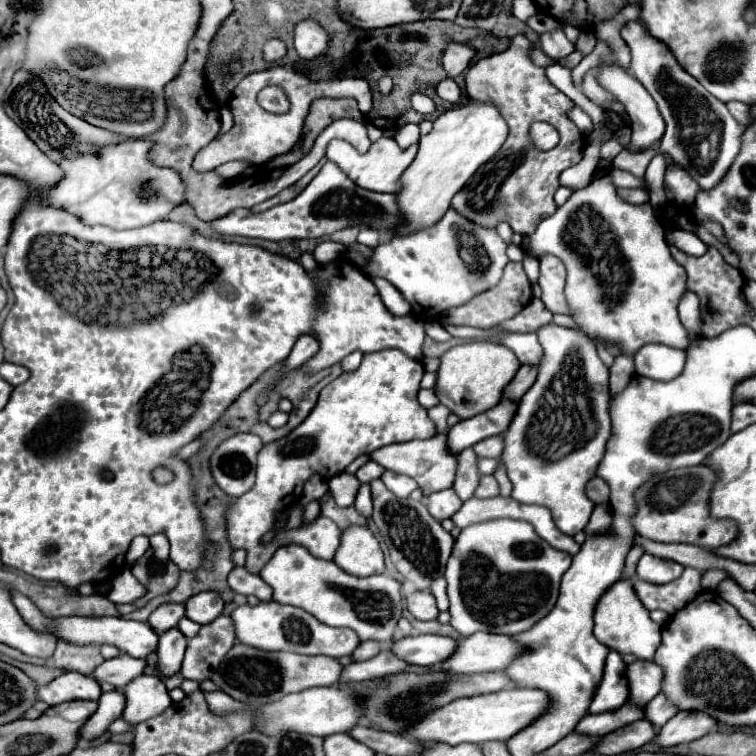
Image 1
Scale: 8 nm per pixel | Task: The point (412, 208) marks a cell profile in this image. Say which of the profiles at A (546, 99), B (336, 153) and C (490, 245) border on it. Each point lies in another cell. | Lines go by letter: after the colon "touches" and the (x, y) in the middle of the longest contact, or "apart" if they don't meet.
A: touches (496, 152)
B: touches (406, 169)
C: touches (424, 227)

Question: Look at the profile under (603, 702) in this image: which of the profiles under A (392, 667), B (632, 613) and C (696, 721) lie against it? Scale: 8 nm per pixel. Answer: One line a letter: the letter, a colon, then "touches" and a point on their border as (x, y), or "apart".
A: apart
B: touches (616, 651)
C: apart

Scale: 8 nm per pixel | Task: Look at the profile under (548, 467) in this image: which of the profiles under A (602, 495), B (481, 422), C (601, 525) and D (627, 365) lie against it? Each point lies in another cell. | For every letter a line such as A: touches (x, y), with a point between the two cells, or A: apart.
A: touches (586, 492)
B: touches (512, 417)
C: touches (590, 518)
D: touches (609, 381)

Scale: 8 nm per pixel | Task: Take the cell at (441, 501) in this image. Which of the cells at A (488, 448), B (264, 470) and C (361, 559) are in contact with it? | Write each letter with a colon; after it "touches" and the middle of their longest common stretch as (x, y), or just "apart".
A: apart
B: apart
C: apart

